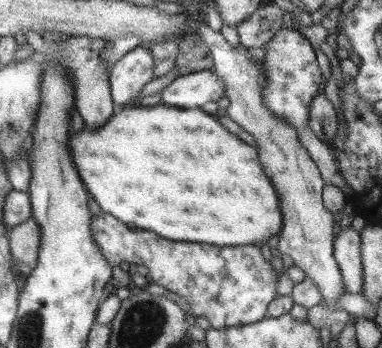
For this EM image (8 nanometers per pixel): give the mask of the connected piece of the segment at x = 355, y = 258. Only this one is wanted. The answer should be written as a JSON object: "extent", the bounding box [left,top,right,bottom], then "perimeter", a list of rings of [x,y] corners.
{"extent":[333,226,363,294],"perimeter":[[[352,226],[342,230],[334,241],[333,254],[340,268],[344,294],[363,293],[361,242],[361,233]]]}

